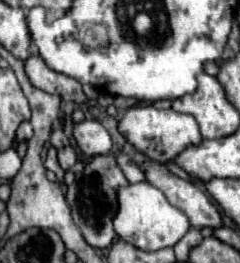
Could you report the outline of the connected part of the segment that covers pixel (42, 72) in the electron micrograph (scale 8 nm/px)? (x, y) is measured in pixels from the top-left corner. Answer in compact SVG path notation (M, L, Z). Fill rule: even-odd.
M30 56L26 60L26 74L28 74L30 82L34 82L34 86L38 86L40 90L44 90L48 94L58 94L66 102L82 104L88 100L86 94L82 92L82 84L78 80L50 70L40 56Z

